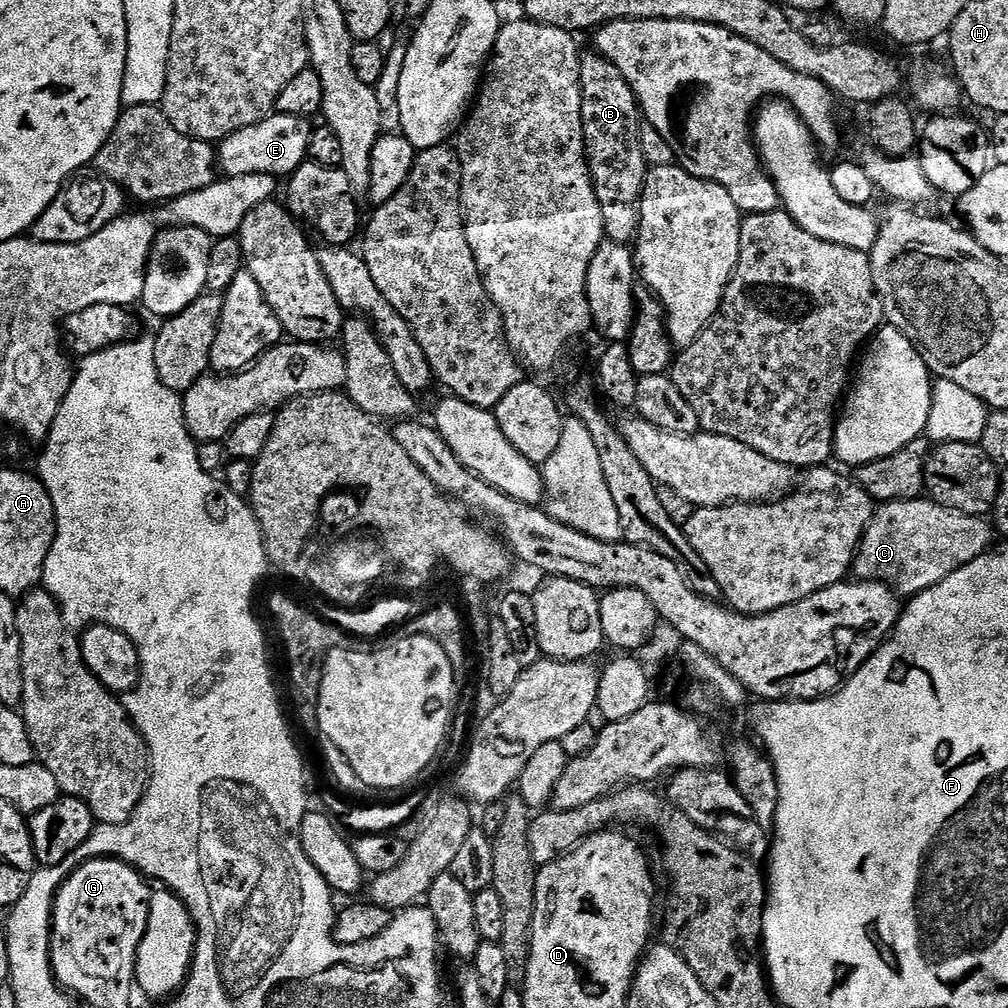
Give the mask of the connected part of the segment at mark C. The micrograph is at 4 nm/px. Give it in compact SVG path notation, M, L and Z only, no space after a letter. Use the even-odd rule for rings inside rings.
M890 500L881 503L870 518L870 524L864 530L860 539L860 547L852 562L852 572L855 579L882 582L887 588L904 598L911 598L924 592L930 586L938 586L942 578L950 578L954 570L962 570L974 558L993 547L994 528L985 517L962 514L958 510L950 510L932 500Z

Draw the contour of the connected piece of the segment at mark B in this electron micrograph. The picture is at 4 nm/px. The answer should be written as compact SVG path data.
M595 50L585 51L580 58L580 128L584 132L584 156L588 159L588 169L592 175L592 189L596 191L596 197L602 206L605 237L615 244L635 241L640 225L640 195L649 170L649 164L642 156L639 145L641 123L642 113L640 105L636 103L634 90L626 78L622 78L618 66L611 64Z

